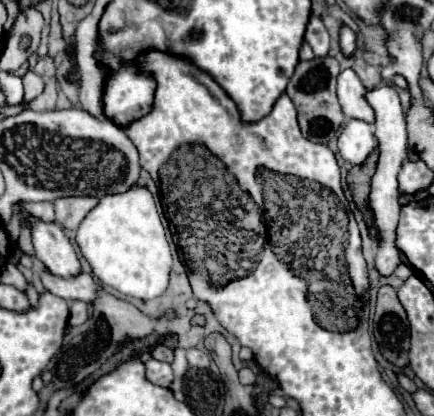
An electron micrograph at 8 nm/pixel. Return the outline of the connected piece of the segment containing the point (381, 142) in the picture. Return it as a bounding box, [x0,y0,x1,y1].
[368,87,408,275]

